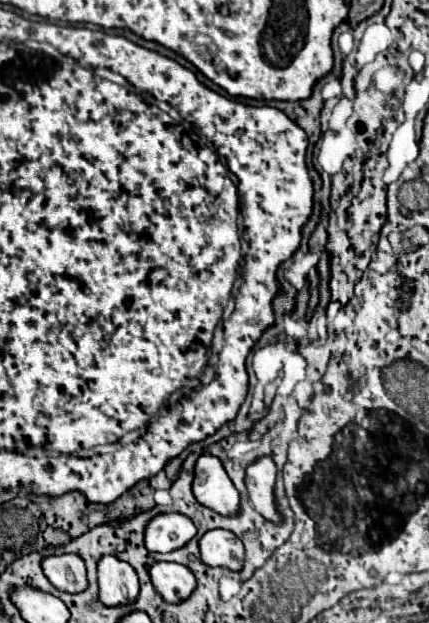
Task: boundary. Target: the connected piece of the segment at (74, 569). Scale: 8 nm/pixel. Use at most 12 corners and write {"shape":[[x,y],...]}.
{"shape":[[52,555],[42,563],[48,581],[64,593],[88,589],[78,555]]}

